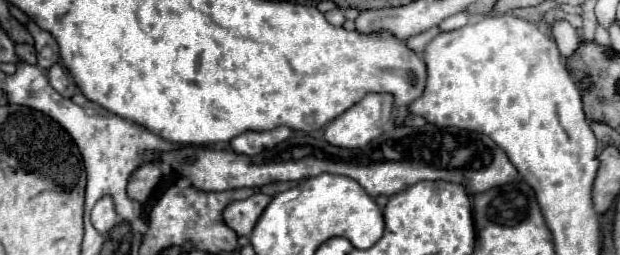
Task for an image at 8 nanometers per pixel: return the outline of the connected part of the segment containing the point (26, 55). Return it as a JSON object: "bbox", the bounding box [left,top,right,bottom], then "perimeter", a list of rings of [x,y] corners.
{"bbox":[16,44,36,64],"perimeter":[[[18,44],[16,46],[16,54],[24,62],[28,62],[28,64],[36,64],[36,50],[34,50],[34,46],[30,46],[30,44]]]}

